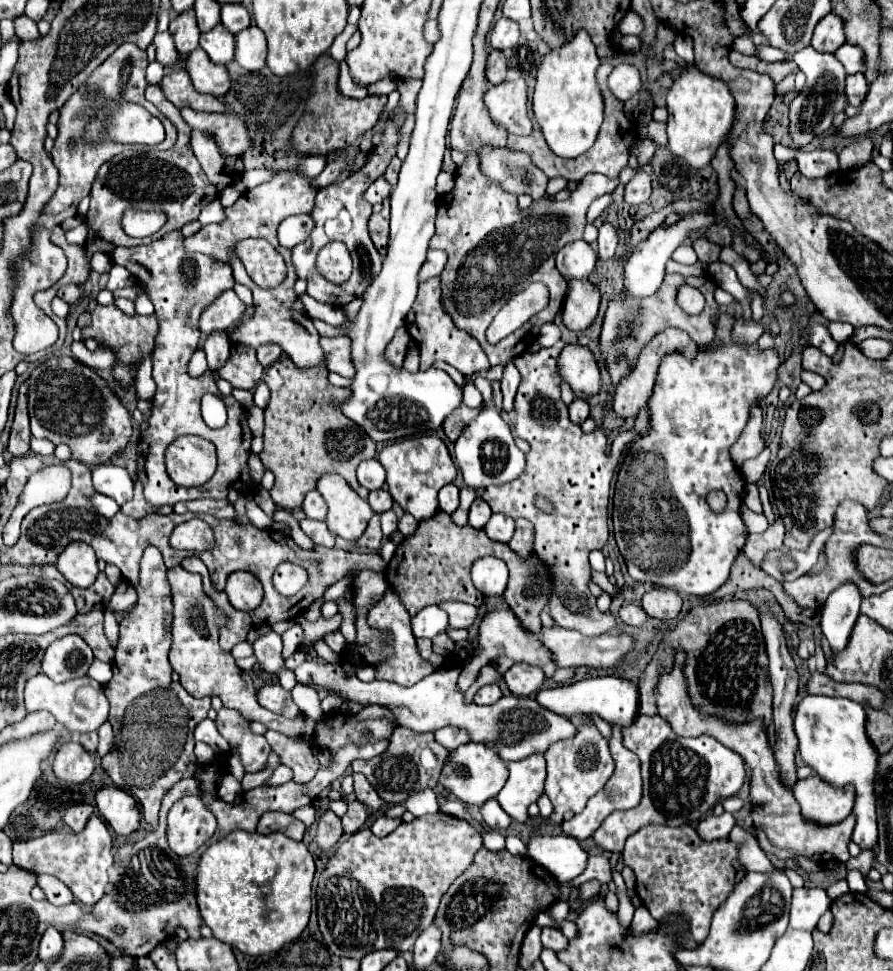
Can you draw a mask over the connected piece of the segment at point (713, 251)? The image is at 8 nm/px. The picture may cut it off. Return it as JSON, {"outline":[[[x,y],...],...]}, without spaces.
{"outline":[[[696,240],[694,244],[692,244],[692,248],[696,250],[696,254],[698,254],[698,260],[700,262],[714,262],[714,260],[718,260],[718,254],[720,254],[720,248],[718,248],[718,244],[714,244],[712,240]]]}

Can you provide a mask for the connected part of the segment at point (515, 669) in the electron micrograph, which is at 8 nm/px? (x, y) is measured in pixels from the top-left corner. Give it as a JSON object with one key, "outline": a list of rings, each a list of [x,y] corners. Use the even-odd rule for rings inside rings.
{"outline":[[[514,664],[510,668],[510,672],[504,674],[504,680],[506,680],[512,694],[528,696],[542,686],[544,674],[540,668],[534,668],[530,664]]]}

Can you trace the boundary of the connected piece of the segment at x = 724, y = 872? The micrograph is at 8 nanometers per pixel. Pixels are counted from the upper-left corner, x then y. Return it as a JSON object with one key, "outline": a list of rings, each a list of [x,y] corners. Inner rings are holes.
{"outline":[[[648,824],[626,840],[622,858],[624,864],[634,870],[636,894],[650,914],[658,922],[664,922],[672,912],[686,916],[690,920],[694,940],[704,940],[708,936],[714,912],[730,896],[736,880],[740,882],[746,876],[734,842],[704,842],[690,824],[680,828]]]}

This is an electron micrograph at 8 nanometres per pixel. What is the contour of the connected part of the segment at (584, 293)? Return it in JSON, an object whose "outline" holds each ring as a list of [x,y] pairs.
{"outline":[[[586,278],[570,280],[562,306],[562,322],[570,330],[586,330],[598,314],[598,304],[600,292],[592,282]]]}

